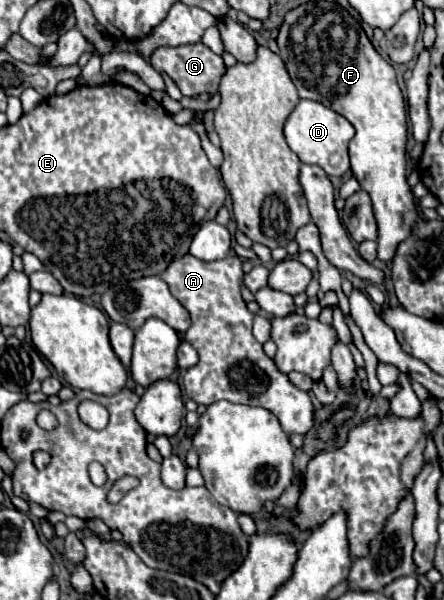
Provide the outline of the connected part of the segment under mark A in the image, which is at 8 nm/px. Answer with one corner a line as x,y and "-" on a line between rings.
192,254
170,262
170,266
160,274
160,278
170,286
172,296
190,312
192,318
184,340
198,350
200,362
184,376
186,394
194,402
206,406
216,400
262,406
280,420
286,434
304,434
312,428
314,422
310,394
296,388
288,374
276,370
272,358
264,354
262,344
252,336
254,314
248,312
240,296
242,276
244,272
238,256
204,262

